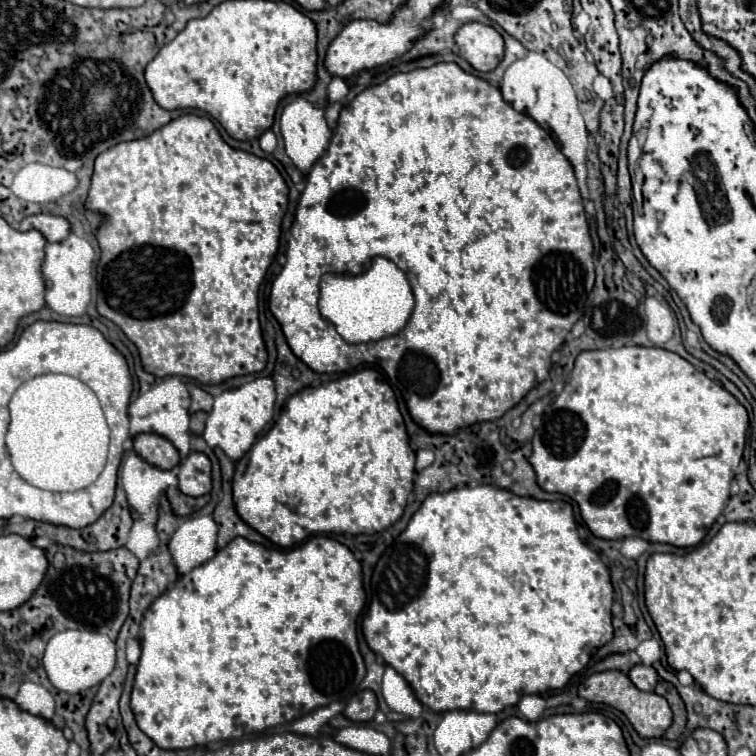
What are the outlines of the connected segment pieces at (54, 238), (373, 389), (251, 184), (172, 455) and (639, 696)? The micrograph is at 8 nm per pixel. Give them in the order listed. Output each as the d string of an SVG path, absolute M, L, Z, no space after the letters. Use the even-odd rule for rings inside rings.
M34 214L34 216L26 216L20 222L20 232L26 230L38 230L44 234L44 238L48 242L60 242L70 234L70 224L62 218L62 216L54 216L54 214Z
M362 368L352 374L346 374L334 382L322 384L318 388L304 388L298 394L290 396L288 402L282 408L282 414L274 428L264 434L244 458L236 462L234 468L234 478L232 478L232 494L236 502L236 512L248 526L252 526L256 532L266 536L270 542L274 542L280 548L296 548L300 542L304 542L308 536L316 532L332 532L332 534L376 534L392 526L404 512L404 506L408 502L408 496L412 492L412 478L414 478L414 452L408 444L408 434L404 428L402 414L398 410L396 396L392 388L384 382L384 376L378 370L372 368Z
M182 114L166 126L154 130L150 136L132 142L120 142L106 152L102 152L94 162L94 174L90 180L90 190L86 198L86 210L104 216L102 226L96 232L100 244L100 262L96 268L98 278L98 314L112 320L138 348L142 368L154 376L186 376L200 384L220 384L228 378L247 374L257 374L266 366L266 348L262 340L262 330L258 322L258 286L276 256L280 240L280 222L288 208L288 186L284 184L280 172L272 162L248 154L244 150L230 148L216 126L202 116Z
M138 434L134 438L134 452L148 464L162 470L170 470L180 462L178 450L172 446L172 442L158 434Z
M608 670L608 672L598 672L588 676L580 686L578 686L578 696L588 700L588 702L598 702L598 704L608 704L616 710L620 710L630 724L634 726L634 730L642 736L642 738L662 738L664 732L668 730L668 726L672 724L672 710L668 706L668 702L654 694L654 692L642 692L638 690L630 678L624 672L618 670Z

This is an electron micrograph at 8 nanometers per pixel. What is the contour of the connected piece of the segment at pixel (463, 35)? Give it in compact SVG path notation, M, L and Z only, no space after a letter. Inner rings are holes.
M466 22L454 36L460 56L478 72L490 72L504 56L502 36L488 24Z

